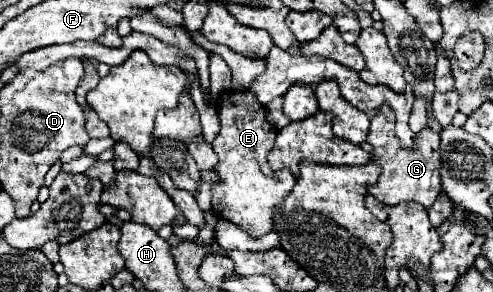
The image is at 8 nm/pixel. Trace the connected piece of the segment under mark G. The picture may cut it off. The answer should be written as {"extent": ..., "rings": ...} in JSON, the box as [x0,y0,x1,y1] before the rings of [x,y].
{"extent":[367,106,441,208],"rings":[[[383,106],[371,118],[367,142],[373,146],[373,160],[381,164],[383,170],[379,182],[369,188],[369,194],[373,194],[379,202],[389,206],[395,206],[399,202],[419,202],[425,208],[431,208],[441,192],[440,136],[433,130],[423,130],[419,134],[419,144],[415,148],[401,148],[393,132],[393,124],[395,124],[393,112],[387,106]]]}

